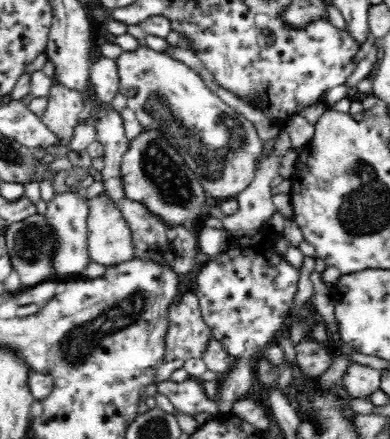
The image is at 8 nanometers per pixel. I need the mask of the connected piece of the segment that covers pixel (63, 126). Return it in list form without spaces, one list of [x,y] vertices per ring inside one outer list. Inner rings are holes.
[[[55,82],[48,93],[48,99],[42,122],[62,138],[62,145],[68,145],[78,115],[84,109],[84,99],[78,91],[70,91]]]

